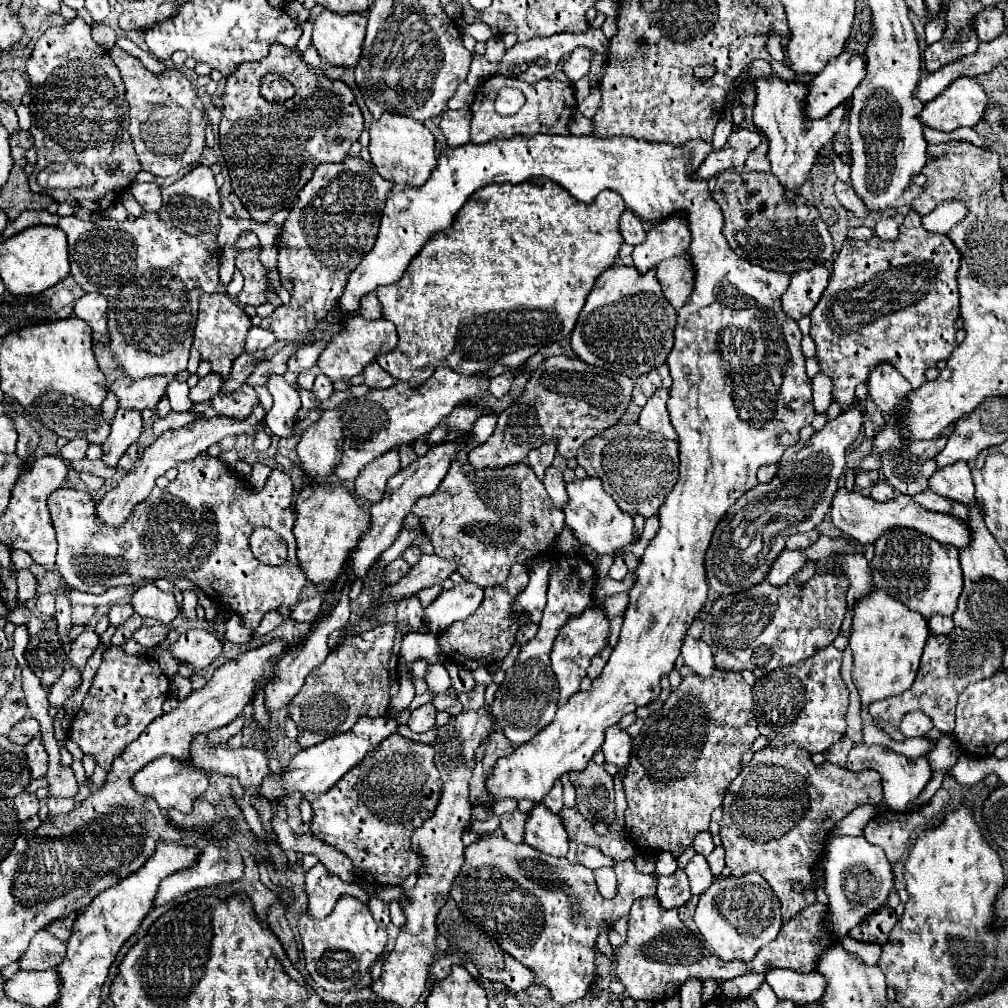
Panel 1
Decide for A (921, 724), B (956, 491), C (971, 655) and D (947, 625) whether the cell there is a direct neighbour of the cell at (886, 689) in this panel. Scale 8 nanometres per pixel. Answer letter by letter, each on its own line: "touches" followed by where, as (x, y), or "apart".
A: apart
B: apart
C: touches (913, 680)
D: touches (927, 626)

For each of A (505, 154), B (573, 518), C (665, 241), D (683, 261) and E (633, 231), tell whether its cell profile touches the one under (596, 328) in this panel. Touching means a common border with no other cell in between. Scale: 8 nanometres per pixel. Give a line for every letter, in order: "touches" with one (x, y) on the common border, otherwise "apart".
A: touches (673, 336)
B: apart
C: touches (642, 273)
D: touches (663, 292)
E: apart

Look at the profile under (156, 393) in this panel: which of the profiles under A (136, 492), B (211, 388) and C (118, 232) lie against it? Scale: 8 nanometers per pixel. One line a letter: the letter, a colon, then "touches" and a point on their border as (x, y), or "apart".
A: apart
B: apart
C: touches (147, 376)

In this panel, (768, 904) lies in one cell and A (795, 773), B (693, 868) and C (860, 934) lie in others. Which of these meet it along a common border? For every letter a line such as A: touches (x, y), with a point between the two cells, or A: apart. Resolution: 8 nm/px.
A: touches (767, 883)
B: touches (707, 888)
C: apart

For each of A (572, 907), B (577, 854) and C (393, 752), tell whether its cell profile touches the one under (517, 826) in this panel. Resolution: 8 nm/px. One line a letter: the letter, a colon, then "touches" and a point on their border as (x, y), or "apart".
A: touches (512, 841)
B: apart
C: apart

